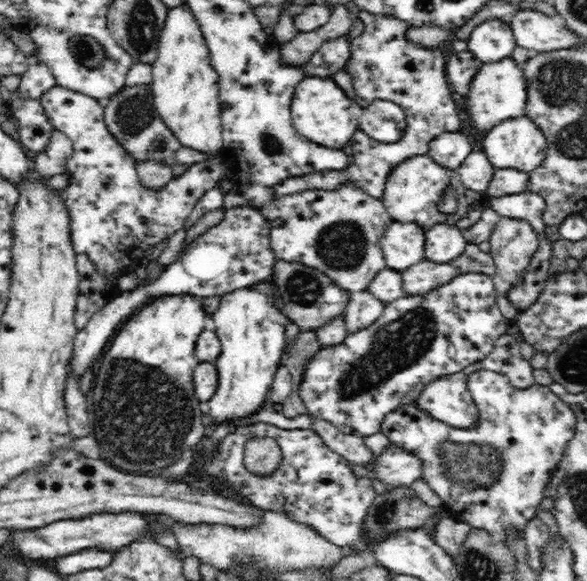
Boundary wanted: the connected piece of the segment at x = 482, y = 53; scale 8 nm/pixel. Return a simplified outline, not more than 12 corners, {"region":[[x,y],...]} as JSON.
{"region":[[511,24],[477,25],[467,50],[484,64],[510,58]]}

